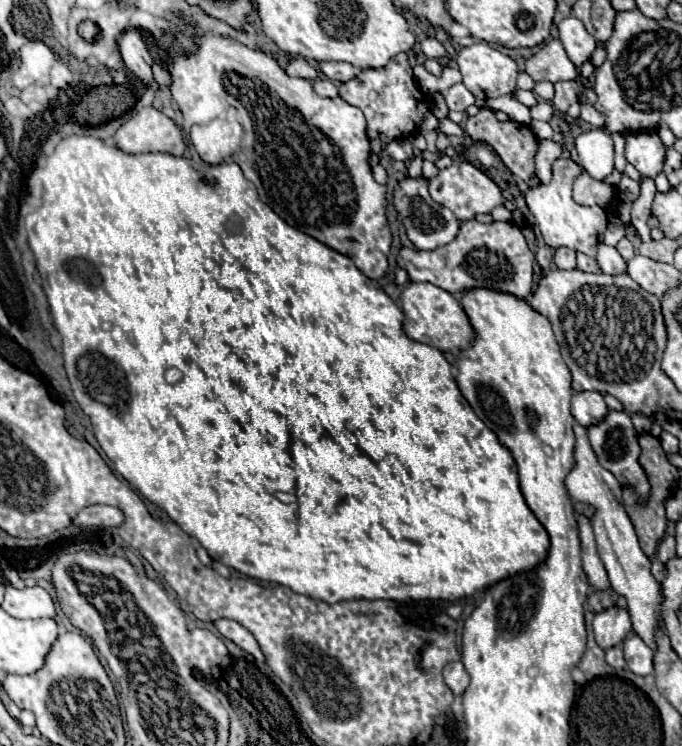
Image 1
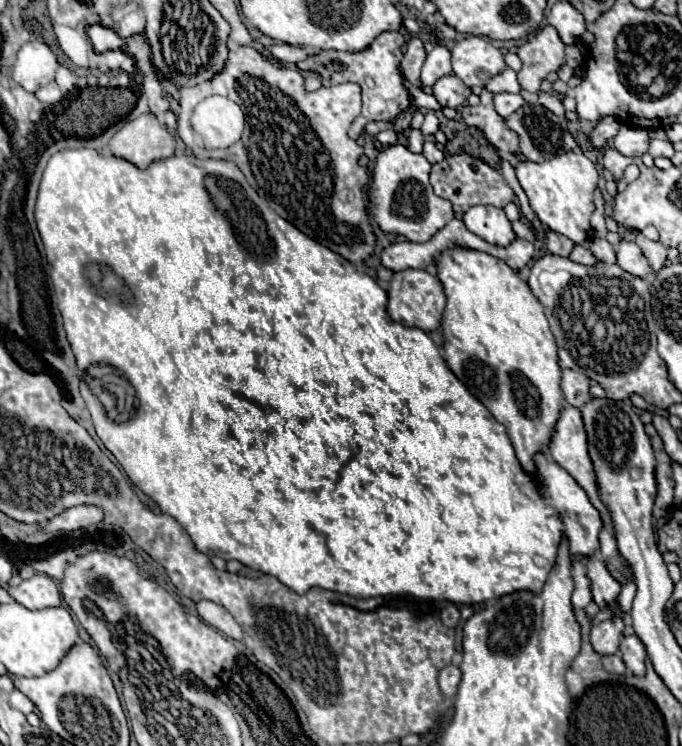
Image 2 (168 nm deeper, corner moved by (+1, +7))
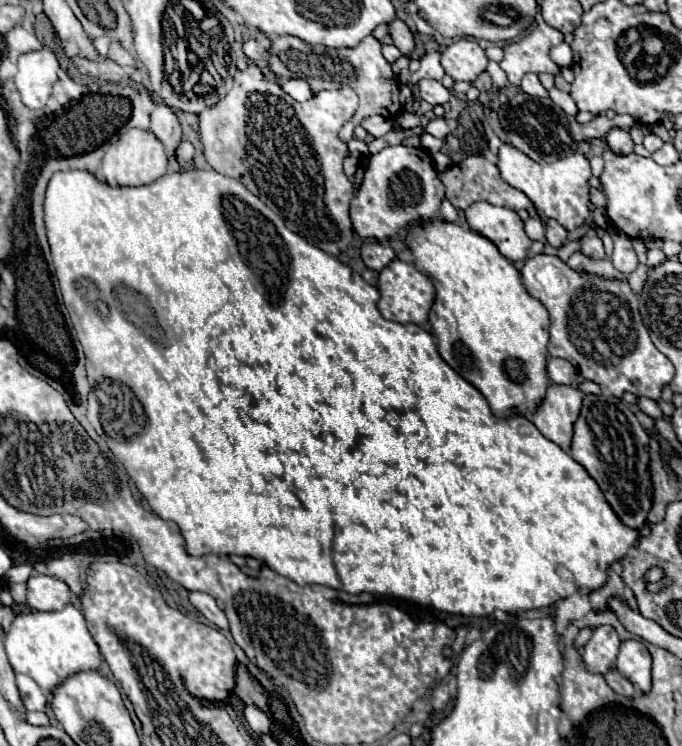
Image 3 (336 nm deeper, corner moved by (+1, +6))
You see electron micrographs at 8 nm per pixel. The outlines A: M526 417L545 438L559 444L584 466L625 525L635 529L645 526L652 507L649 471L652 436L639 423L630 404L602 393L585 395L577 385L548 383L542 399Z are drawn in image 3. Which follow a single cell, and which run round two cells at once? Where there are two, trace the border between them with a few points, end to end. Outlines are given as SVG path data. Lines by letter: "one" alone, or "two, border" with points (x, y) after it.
A: two, border (585, 395), (581, 399), (579, 411), (572, 423), (569, 451)

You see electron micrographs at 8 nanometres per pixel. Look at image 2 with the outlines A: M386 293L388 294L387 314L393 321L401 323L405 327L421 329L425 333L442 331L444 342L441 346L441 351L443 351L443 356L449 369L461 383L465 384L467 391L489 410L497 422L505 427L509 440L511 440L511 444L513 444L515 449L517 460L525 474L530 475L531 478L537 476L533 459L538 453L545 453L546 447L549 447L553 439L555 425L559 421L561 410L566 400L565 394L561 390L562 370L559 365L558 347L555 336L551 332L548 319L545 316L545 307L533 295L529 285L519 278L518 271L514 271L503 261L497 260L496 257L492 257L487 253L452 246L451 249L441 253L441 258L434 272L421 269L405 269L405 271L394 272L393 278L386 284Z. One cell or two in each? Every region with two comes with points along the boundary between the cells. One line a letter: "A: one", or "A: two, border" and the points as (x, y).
A: two, border (434, 271), (445, 296), (441, 329)

